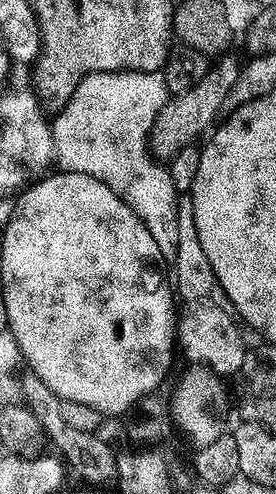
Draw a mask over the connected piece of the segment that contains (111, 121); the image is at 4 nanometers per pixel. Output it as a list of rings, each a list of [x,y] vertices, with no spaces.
[[[160,73],[87,75],[78,85],[78,89],[74,89],[68,104],[61,111],[55,112],[51,120],[59,166],[63,170],[86,173],[86,177],[102,181],[121,201],[130,205],[132,212],[150,231],[150,237],[154,239],[154,245],[158,245],[158,253],[164,261],[175,260],[178,249],[178,193],[174,189],[167,166],[154,158],[150,150],[150,140],[158,113],[169,98],[164,76]]]

